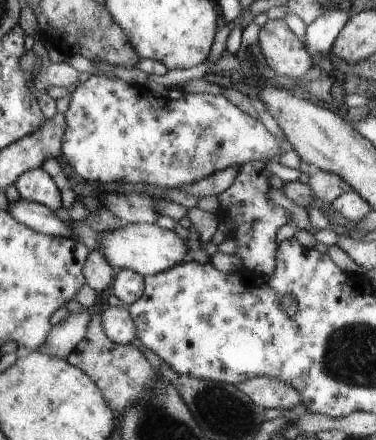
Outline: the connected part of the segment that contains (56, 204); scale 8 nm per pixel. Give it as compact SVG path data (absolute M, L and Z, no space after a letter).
M42 168L30 169L21 175L15 184L21 198L44 204L50 210L62 208L62 194L48 172Z

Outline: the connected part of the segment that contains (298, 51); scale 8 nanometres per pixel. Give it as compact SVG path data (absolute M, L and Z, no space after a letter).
M270 19L260 26L258 42L267 66L276 74L290 80L302 80L314 70L306 44L290 30L284 19Z

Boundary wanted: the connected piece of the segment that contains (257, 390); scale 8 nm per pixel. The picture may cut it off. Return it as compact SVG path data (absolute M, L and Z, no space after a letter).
M254 377L246 382L236 384L236 388L242 394L246 394L262 410L277 408L286 411L304 403L300 394L290 384L280 382L278 378Z

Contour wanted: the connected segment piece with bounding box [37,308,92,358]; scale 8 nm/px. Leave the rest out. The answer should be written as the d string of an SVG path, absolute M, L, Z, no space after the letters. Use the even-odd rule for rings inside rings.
M86 308L80 312L72 312L59 324L54 325L46 343L42 344L41 348L37 348L37 351L42 351L48 356L67 357L86 336L91 315L90 309Z

